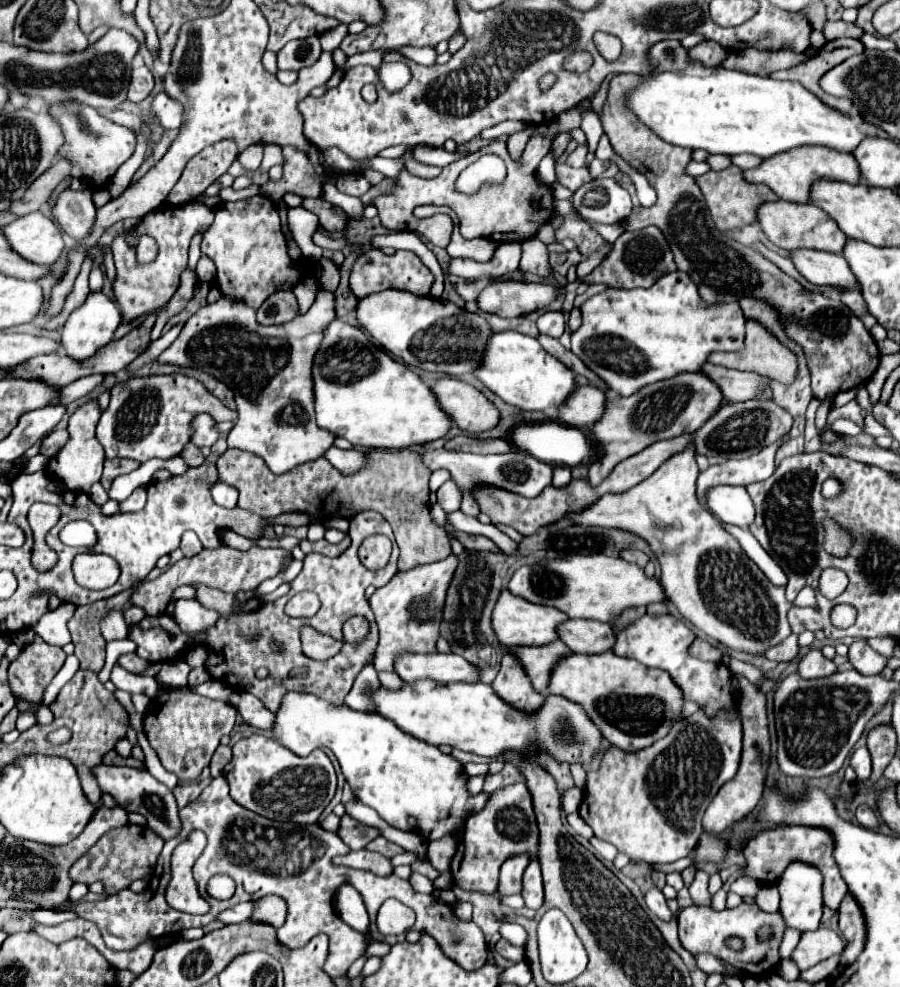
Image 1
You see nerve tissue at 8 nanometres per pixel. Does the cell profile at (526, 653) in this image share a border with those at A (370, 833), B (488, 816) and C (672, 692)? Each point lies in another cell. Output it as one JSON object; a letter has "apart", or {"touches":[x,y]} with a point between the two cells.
{"A":"apart","B":"apart","C":{"touches":[552,670]}}

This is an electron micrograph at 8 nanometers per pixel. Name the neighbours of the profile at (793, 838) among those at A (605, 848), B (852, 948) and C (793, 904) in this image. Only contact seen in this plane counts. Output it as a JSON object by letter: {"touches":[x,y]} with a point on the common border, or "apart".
{"A":"apart","B":{"touches":[842,900]},"C":{"touches":[813,866]}}

